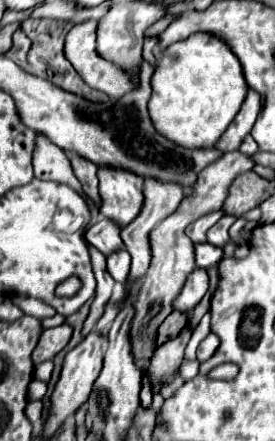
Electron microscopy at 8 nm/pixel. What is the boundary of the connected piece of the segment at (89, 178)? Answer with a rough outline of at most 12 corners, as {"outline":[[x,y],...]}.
{"outline":[[70,155],[74,175],[88,197],[100,205],[96,165]]}

